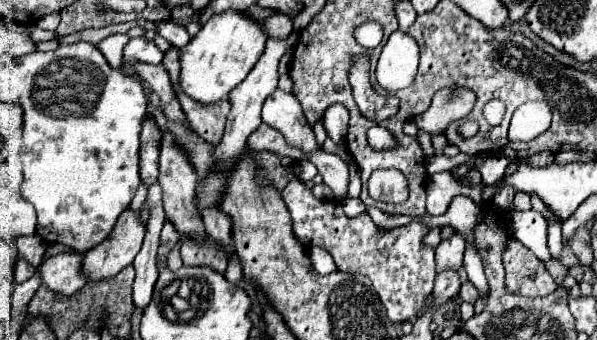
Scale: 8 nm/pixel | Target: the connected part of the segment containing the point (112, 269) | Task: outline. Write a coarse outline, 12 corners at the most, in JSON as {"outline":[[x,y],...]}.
{"outline":[[123,211],[111,235],[83,255],[93,283],[133,263],[145,227]]}

